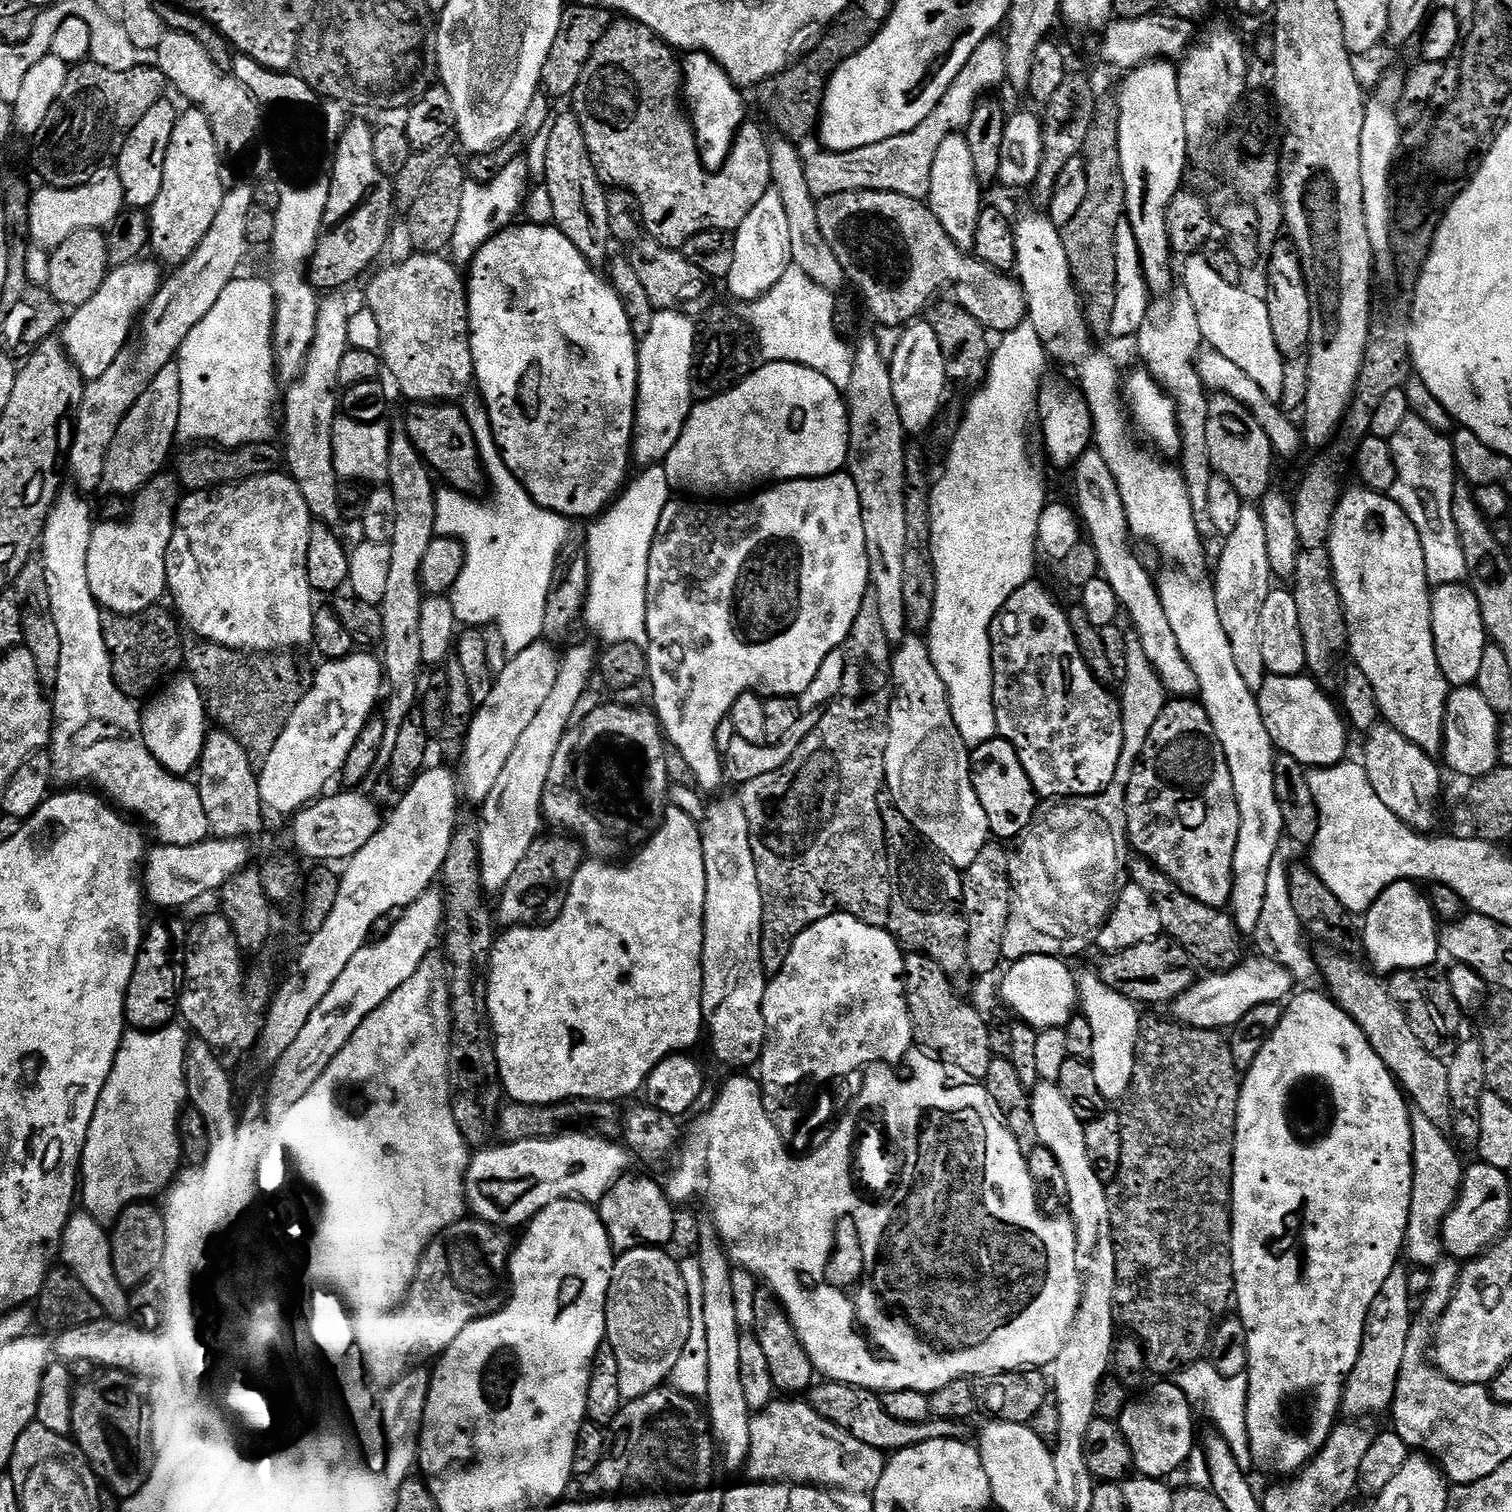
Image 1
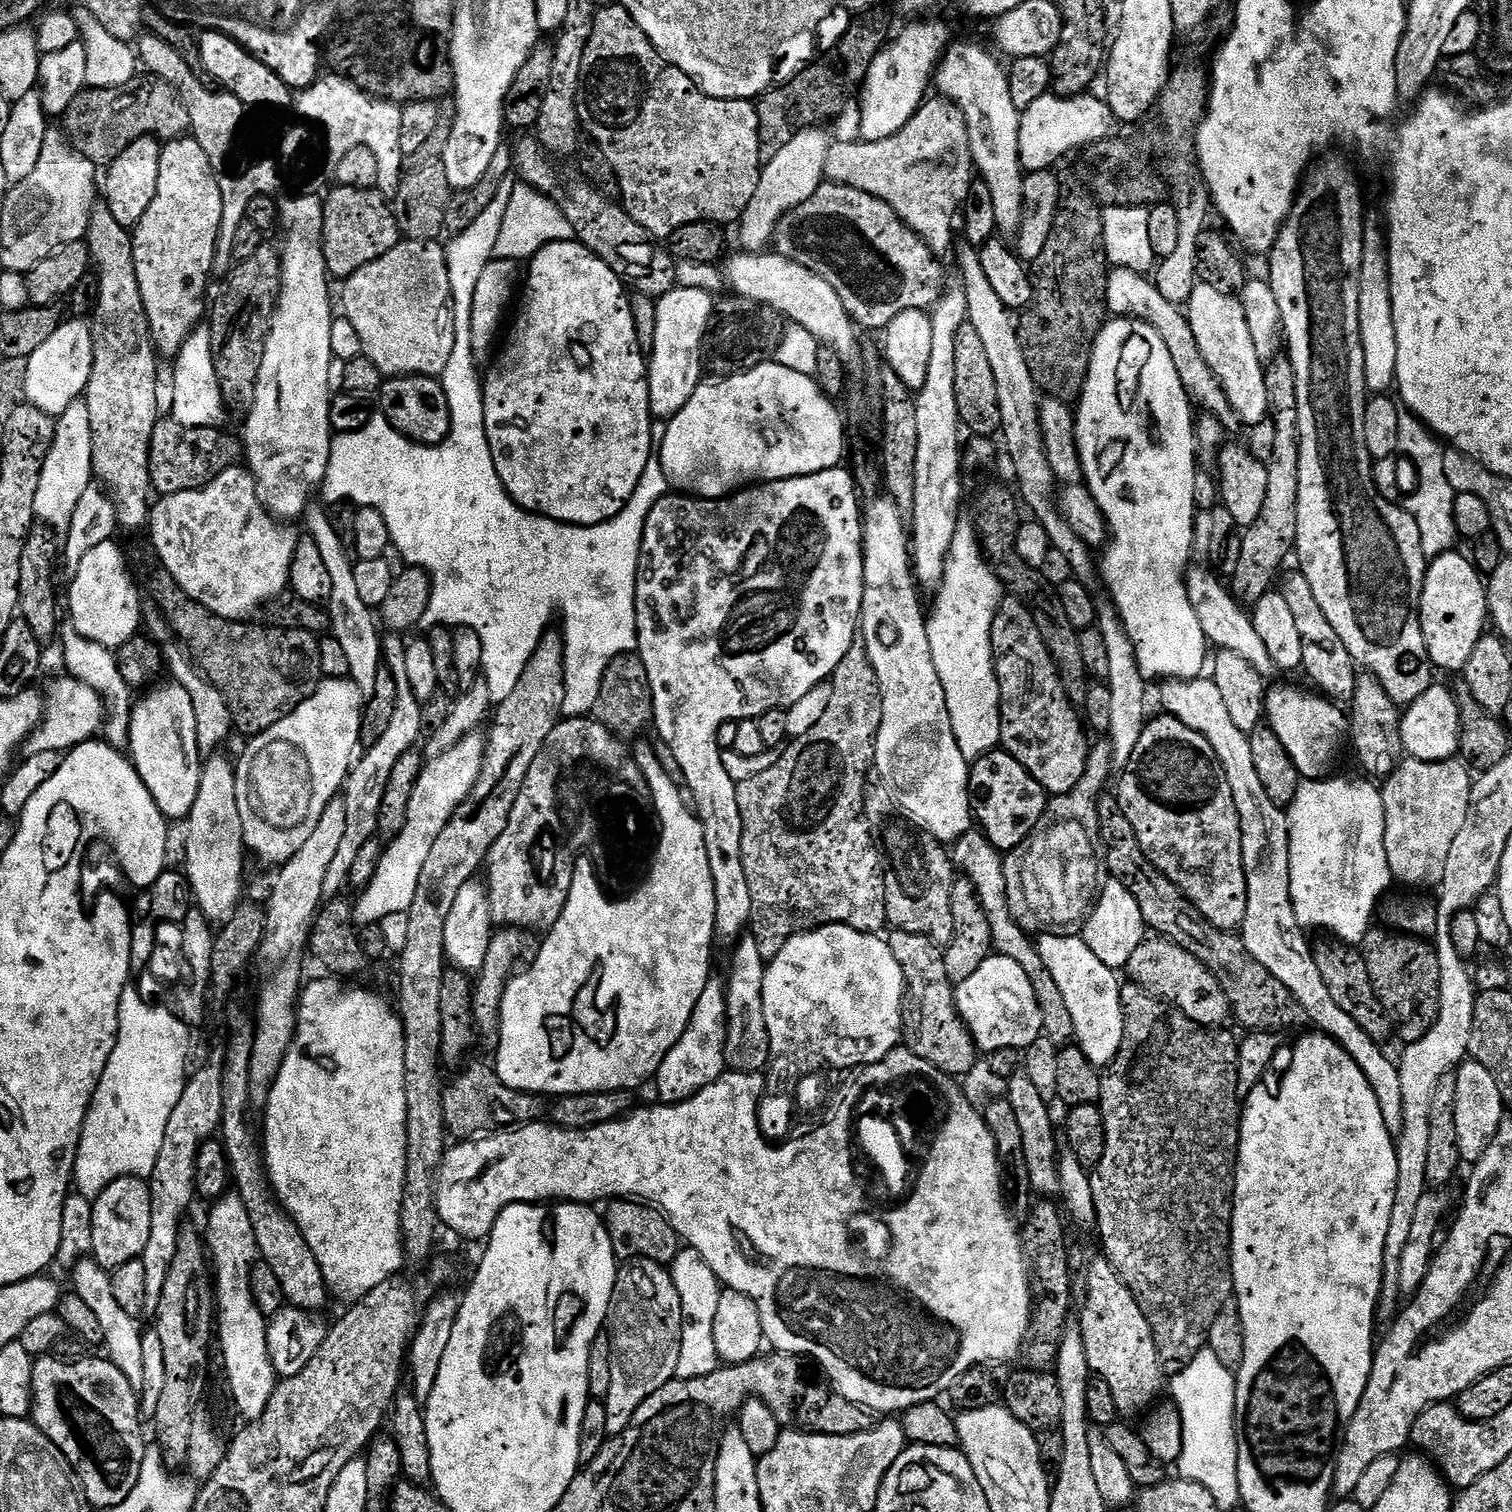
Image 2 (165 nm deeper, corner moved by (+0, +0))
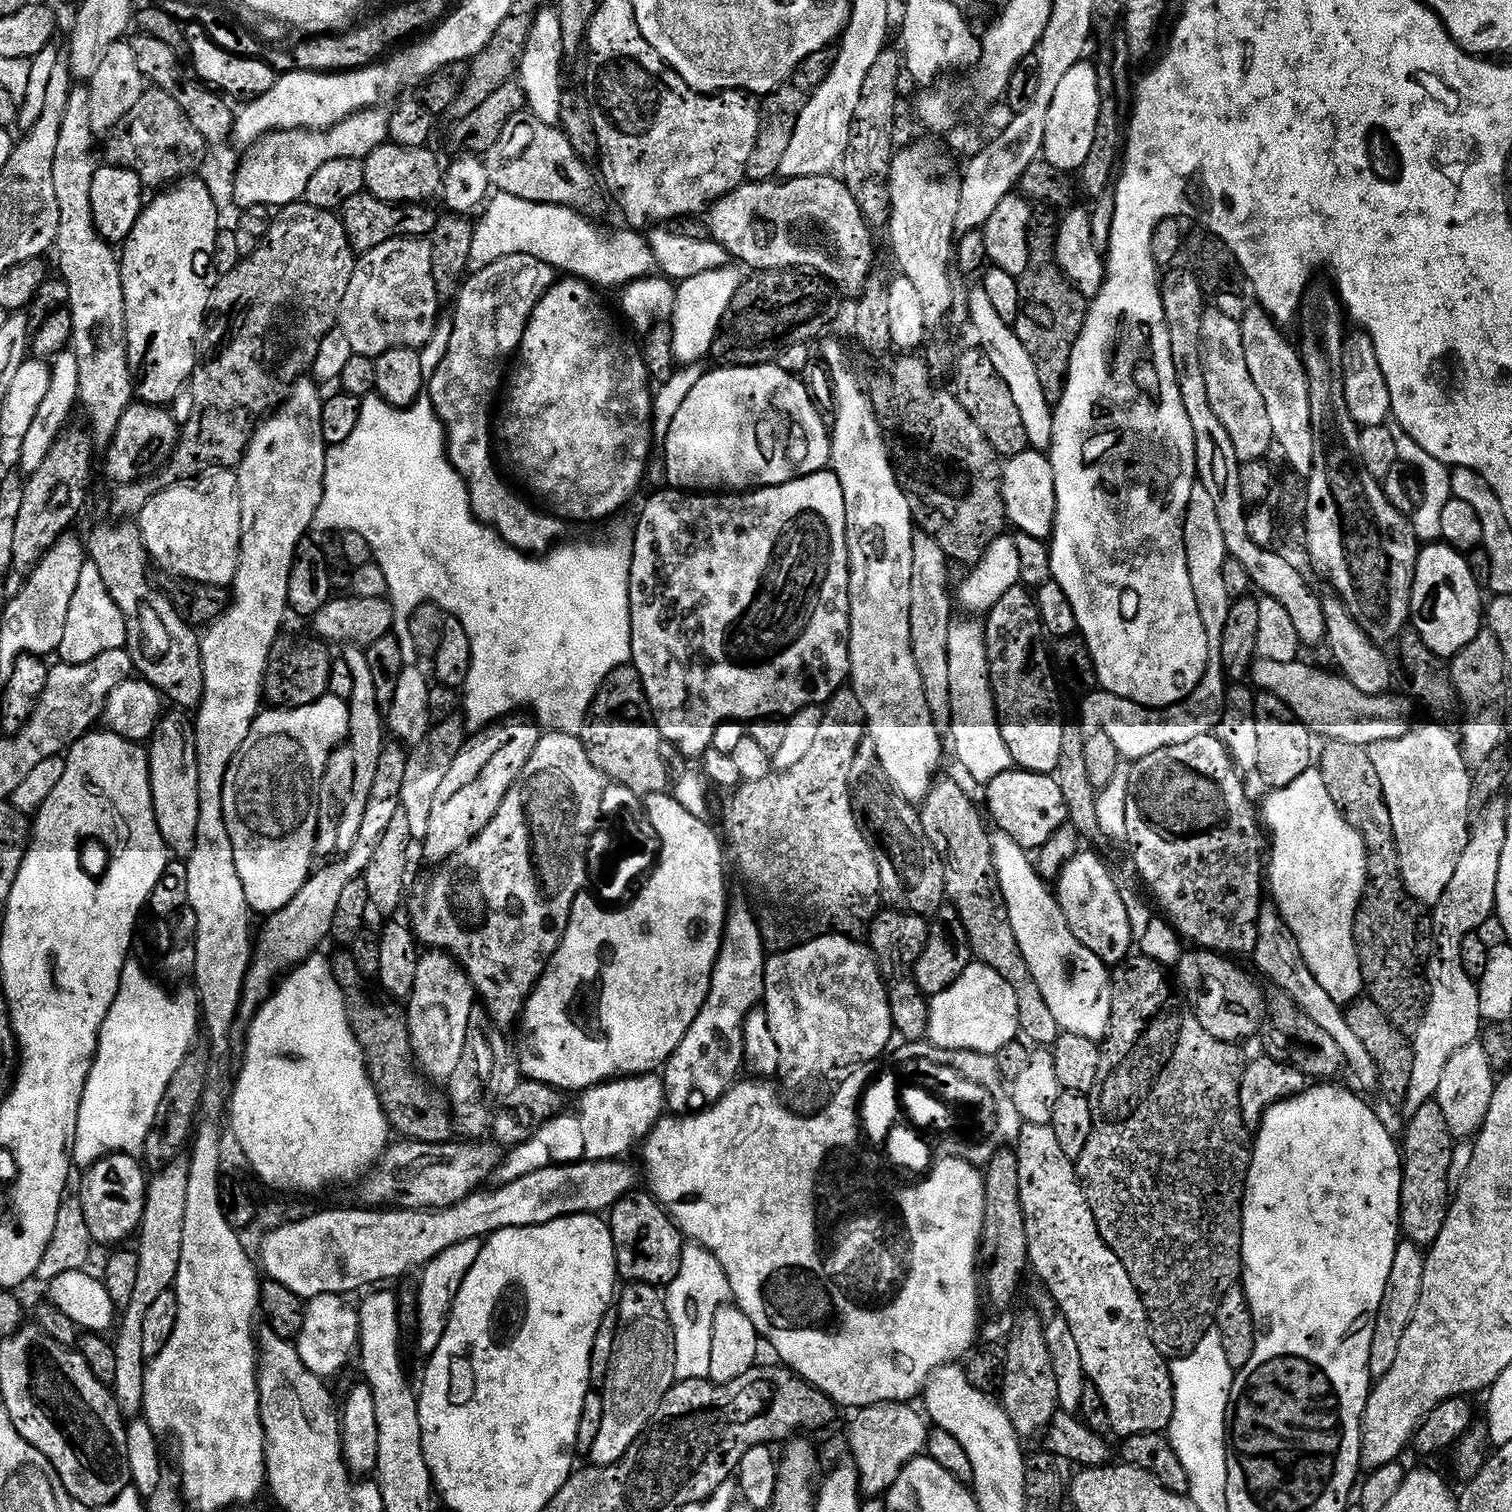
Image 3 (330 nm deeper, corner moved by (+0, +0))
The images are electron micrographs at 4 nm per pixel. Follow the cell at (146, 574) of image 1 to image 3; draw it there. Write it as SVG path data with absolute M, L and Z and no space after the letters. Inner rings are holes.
M85 562L82 574L78 574L78 590L74 590L74 598L70 598L70 614L66 614L66 630L62 633L58 649L59 659L65 664L90 662L98 658L98 654L106 654L106 650L118 650L127 643L126 618L122 618L118 602L110 598L110 590L106 590L106 582L102 582L98 566Z

